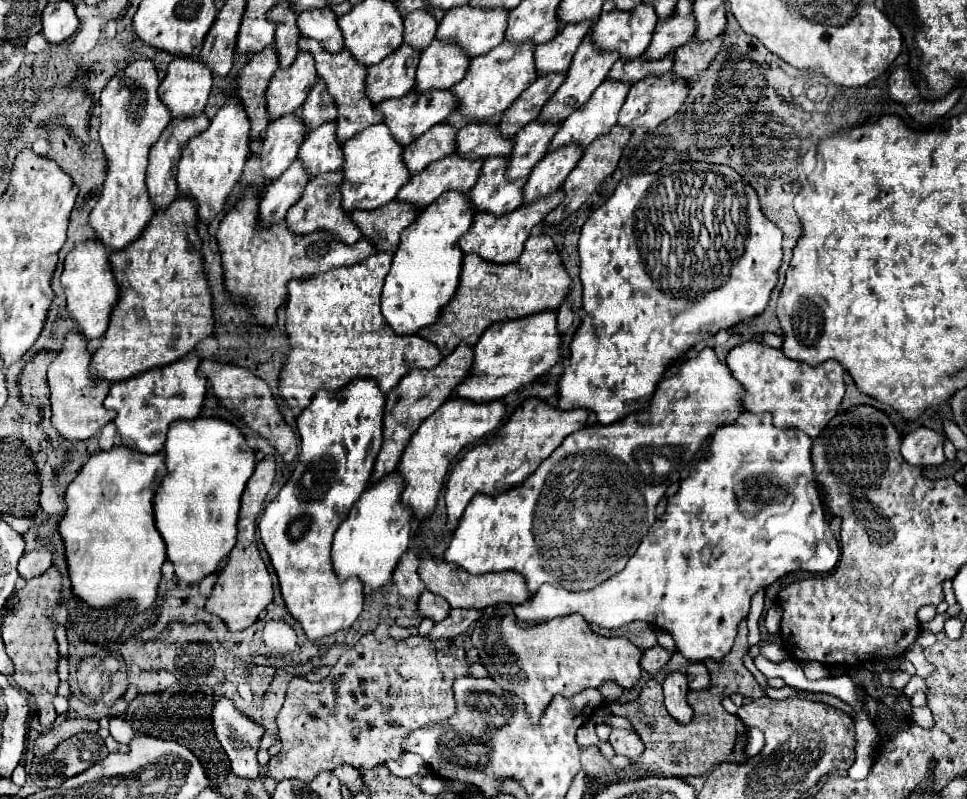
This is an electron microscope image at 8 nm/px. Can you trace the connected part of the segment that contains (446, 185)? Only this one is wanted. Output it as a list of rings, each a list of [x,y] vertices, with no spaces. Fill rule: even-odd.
[[[447,156],[443,160],[437,160],[435,164],[429,164],[429,168],[425,168],[421,174],[415,174],[409,178],[407,184],[401,186],[399,194],[397,194],[397,200],[399,202],[407,202],[411,204],[415,210],[423,210],[427,204],[431,204],[433,200],[437,200],[443,192],[469,192],[469,188],[473,188],[477,176],[479,176],[479,170],[481,170],[481,160],[465,160],[461,156]]]

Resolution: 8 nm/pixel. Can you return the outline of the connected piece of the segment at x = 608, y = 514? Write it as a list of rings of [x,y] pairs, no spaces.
[[[703,348],[697,358],[685,360],[671,378],[663,378],[657,384],[645,412],[625,416],[607,426],[589,426],[573,432],[519,486],[497,496],[473,496],[445,552],[447,562],[471,574],[517,570],[527,578],[531,594],[545,582],[565,590],[591,590],[599,586],[621,572],[637,552],[643,536],[655,522],[657,502],[665,496],[667,486],[679,480],[681,470],[691,462],[693,454],[717,432],[717,428],[737,420],[737,416],[745,412],[741,396],[745,396],[745,388],[733,380],[729,366],[719,362],[713,348]]]

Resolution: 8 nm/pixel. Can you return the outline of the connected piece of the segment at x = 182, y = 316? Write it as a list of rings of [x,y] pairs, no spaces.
[[[177,196],[169,208],[155,212],[141,238],[129,244],[129,248],[109,254],[119,300],[111,312],[101,346],[91,358],[89,372],[93,378],[111,380],[113,384],[157,366],[169,366],[213,334],[211,294],[199,250],[197,206],[189,196]]]

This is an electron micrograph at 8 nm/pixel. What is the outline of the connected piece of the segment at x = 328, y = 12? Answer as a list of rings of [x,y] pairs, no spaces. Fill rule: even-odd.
[[[331,8],[301,12],[297,16],[297,26],[303,36],[317,40],[327,52],[337,54],[343,50],[343,36]]]

